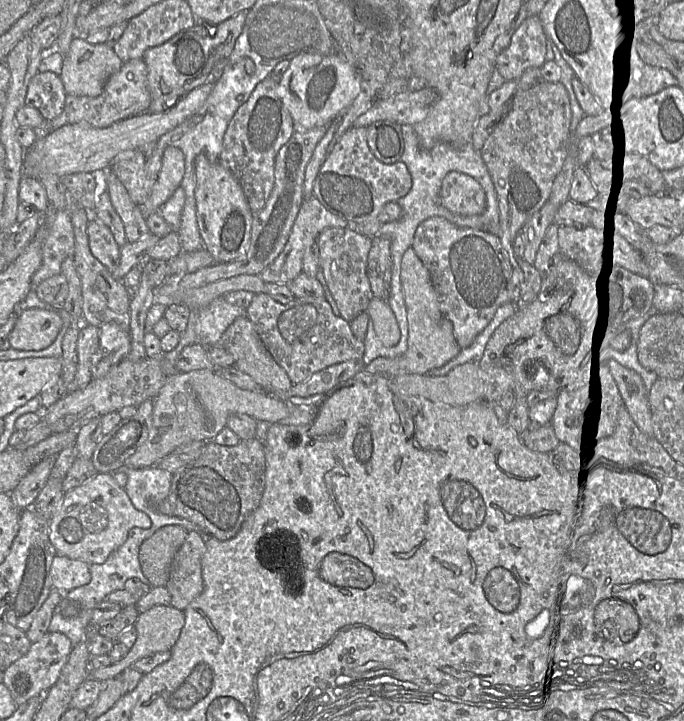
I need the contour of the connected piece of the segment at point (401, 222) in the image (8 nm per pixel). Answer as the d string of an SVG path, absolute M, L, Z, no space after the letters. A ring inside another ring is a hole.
M405 124L401 125L401 131L404 139L404 151L400 160L407 166L407 169L411 175L412 186L408 194L397 201L402 210L401 218L393 222L382 224L380 226L380 231L378 231L377 234L378 236L387 237L391 243L391 256L393 264L390 280L390 293L387 303L396 317L401 336L396 345L385 347L376 336L373 321L369 317L367 333L364 339L364 354L362 357L364 365L369 364L378 357L394 358L400 356L404 354L407 349L408 321L403 288L401 284L401 261L404 252L411 247L415 231L421 222L430 217L438 216L445 218L459 227L479 229L497 236L499 231L497 195L487 167L481 157L480 150L475 150L471 143L466 144L463 147L455 147L448 143L439 143L432 149L426 150L420 146L413 126ZM451 171L467 174L477 180L482 186L486 195L486 210L482 214L463 217L449 211L440 204L439 192L441 184L447 173Z

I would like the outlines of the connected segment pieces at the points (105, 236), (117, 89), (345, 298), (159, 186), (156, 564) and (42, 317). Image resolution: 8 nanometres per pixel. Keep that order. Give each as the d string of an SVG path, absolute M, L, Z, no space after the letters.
M92 218L87 227L89 247L94 255L112 275L120 262L120 247L110 229L101 221Z
M142 58L123 63L120 70L106 82L97 97L67 95L63 112L50 121L52 130L64 125L87 123L95 128L106 128L118 121L147 112L151 103L147 87L147 67Z
M332 227L323 230L317 239L319 266L323 269L324 278L341 317L351 323L360 313L367 312L368 305L373 299L366 273L371 238L347 227Z
M168 146L164 150L162 167L147 201L142 205L145 215L157 212L180 187L185 172L185 157L181 149Z
M168 525L146 539L139 551L143 574L152 587L166 586L173 559L186 540L188 532L179 525Z
M27 309L17 317L7 340L16 350L43 350L54 342L62 326L63 320L55 311Z

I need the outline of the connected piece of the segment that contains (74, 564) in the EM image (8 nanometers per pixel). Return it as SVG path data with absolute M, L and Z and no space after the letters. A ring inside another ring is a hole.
M56 554L52 561L50 578L54 589L67 593L91 581L89 564Z

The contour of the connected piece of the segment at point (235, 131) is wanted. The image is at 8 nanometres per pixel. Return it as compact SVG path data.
M267 77L258 83L248 100L235 112L223 138L222 152L218 162L225 166L240 183L252 215L256 215L266 204L274 187L275 159L284 144L297 130L294 121L277 95L278 80Z

